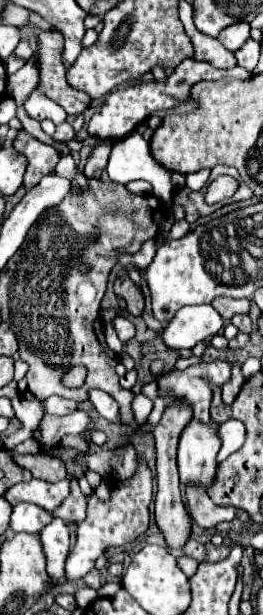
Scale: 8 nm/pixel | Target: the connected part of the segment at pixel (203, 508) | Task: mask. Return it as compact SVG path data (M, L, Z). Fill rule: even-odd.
M185 489L187 493L187 505L191 511L191 519L203 527L203 529L213 529L217 523L221 521L231 521L239 509L229 507L221 507L215 505L207 493L199 493L199 489Z

